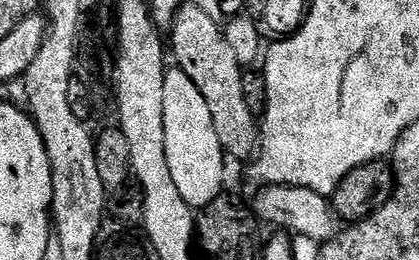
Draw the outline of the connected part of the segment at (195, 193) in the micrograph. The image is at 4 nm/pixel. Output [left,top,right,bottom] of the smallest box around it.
[162,68,225,208]

